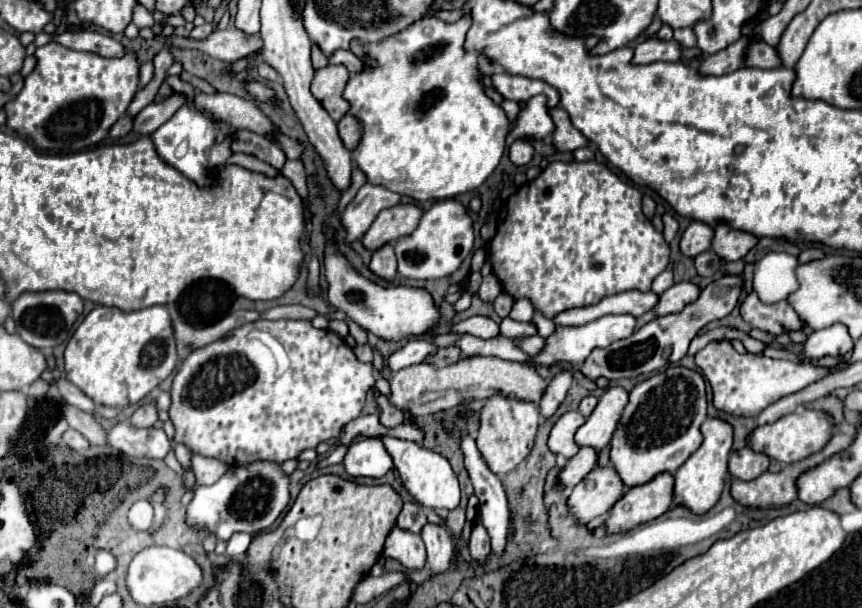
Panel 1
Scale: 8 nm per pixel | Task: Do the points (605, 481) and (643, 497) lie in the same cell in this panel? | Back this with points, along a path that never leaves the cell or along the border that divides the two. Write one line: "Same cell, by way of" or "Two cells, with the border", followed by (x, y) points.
Two cells, with the border (610, 511), (611, 507), (623, 496), (625, 488)

